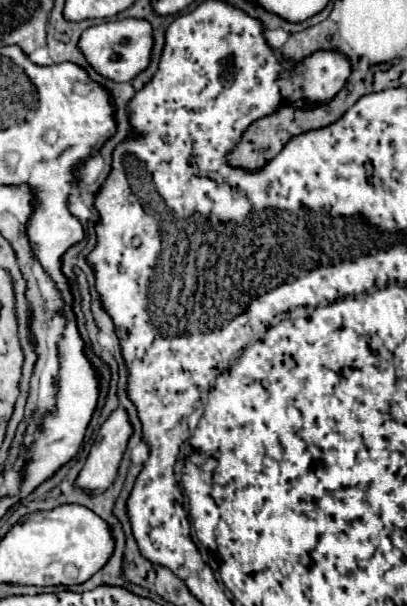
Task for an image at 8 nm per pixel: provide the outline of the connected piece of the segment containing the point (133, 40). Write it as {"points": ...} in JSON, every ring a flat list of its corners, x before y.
{"points":[[137,18,103,22,103,24,87,28,81,34,77,46,85,54,87,62,91,64,91,68,97,74,101,74,103,78,113,80,113,82,129,82,149,64,151,48,153,48,153,30,151,30,149,22,143,22]]}

